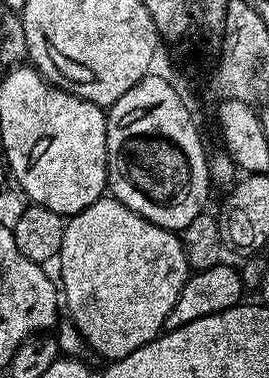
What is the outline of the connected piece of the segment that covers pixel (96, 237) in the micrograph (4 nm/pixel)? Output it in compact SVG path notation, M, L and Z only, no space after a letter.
M106 194L97 200L91 206L87 206L83 211L76 212L75 215L68 217L65 233L63 234L63 246L61 247L61 255L59 257L59 265L61 264L61 280L59 276L59 288L63 293L63 308L69 311L69 316L73 319L75 327L81 331L81 336L98 352L101 356L106 356L106 361L121 360L127 354L131 354L135 350L139 350L143 345L156 340L162 335L165 319L171 310L171 306L175 306L175 298L179 298L179 290L183 290L185 281L191 275L191 269L185 251L181 245L180 235L176 231L168 228L161 228L158 224L153 224L149 220L144 220L139 214L135 214L135 210L131 210L127 206L123 206L123 202L114 200L112 195Z

